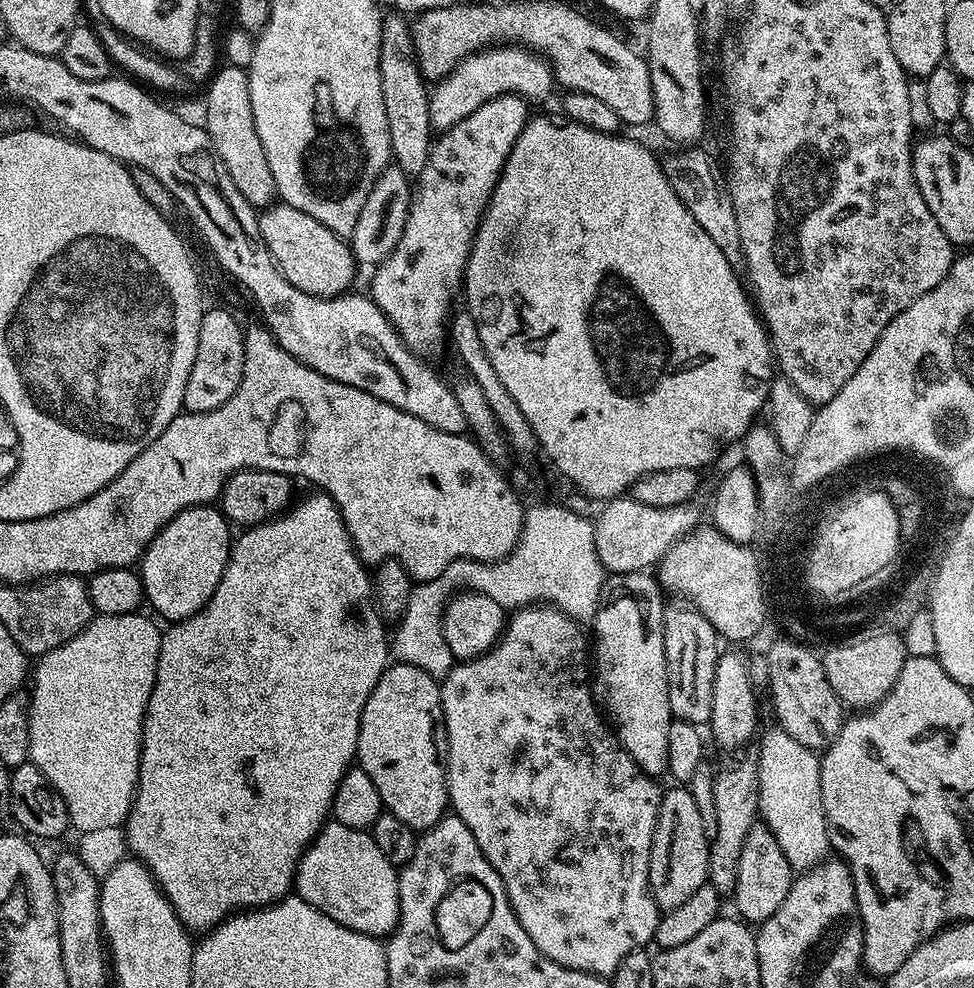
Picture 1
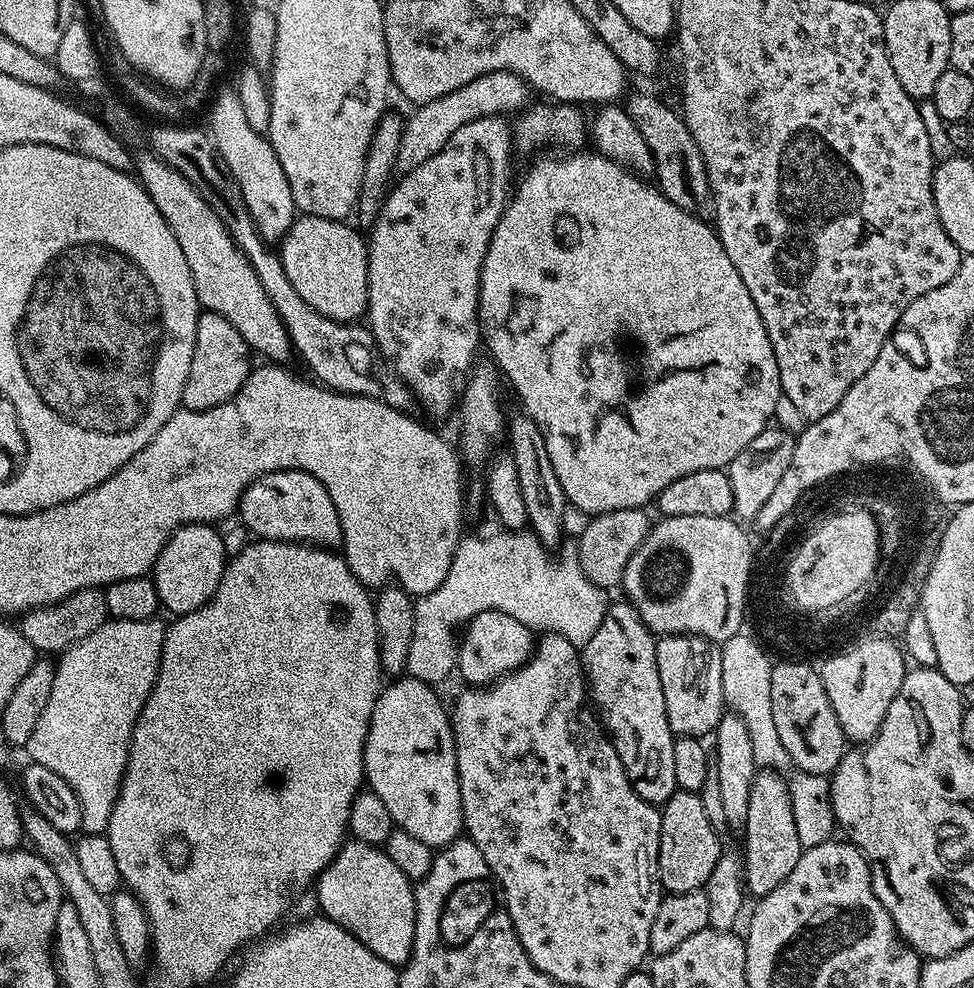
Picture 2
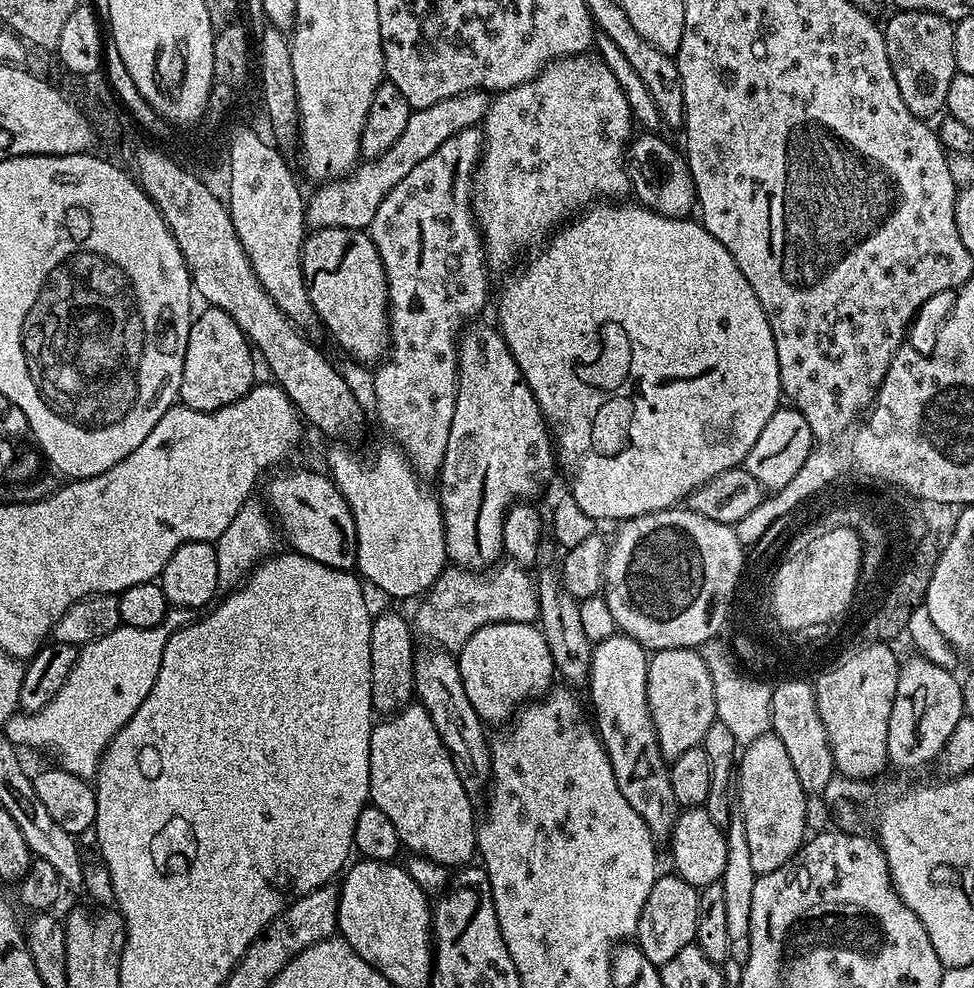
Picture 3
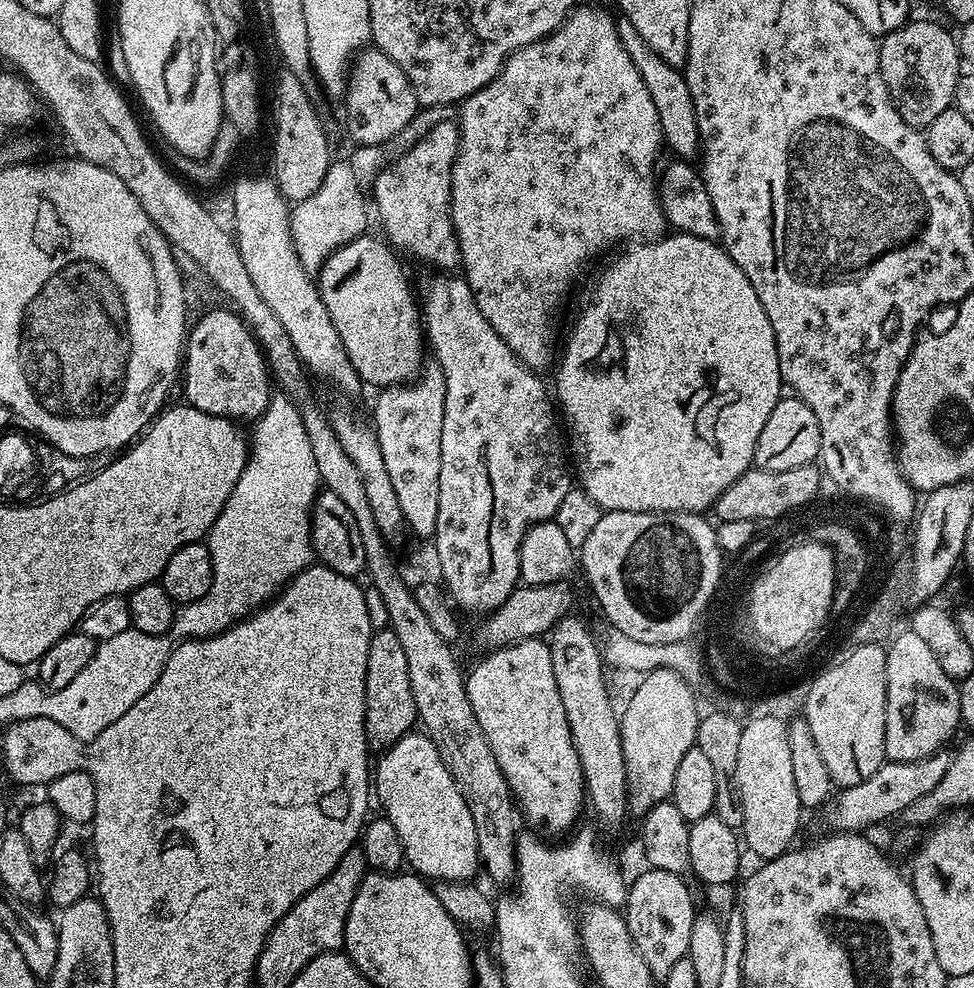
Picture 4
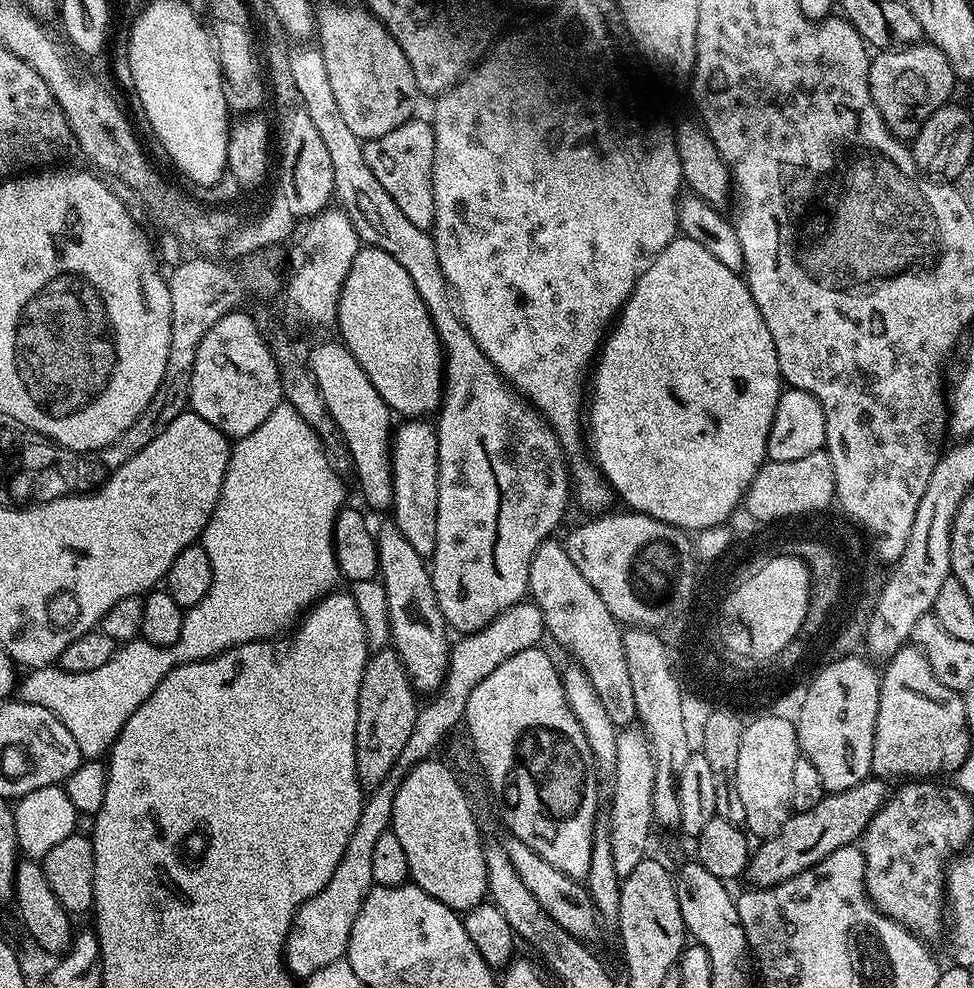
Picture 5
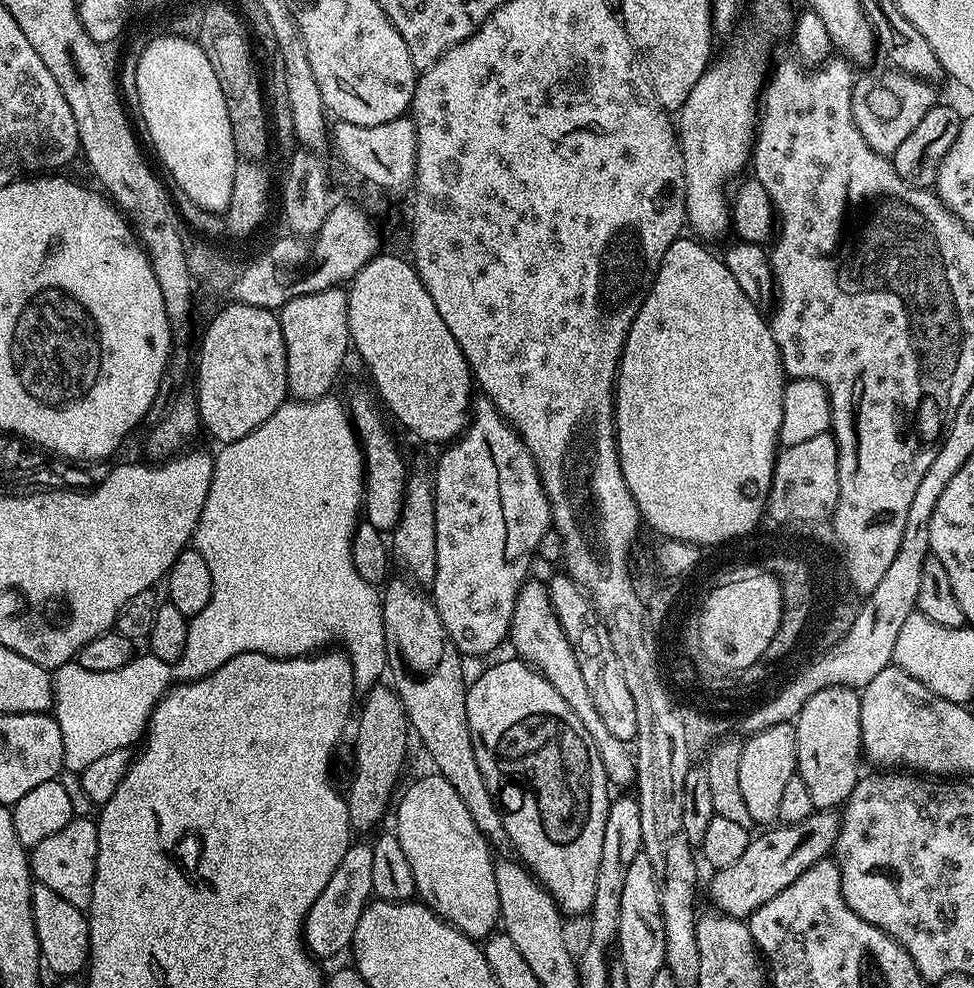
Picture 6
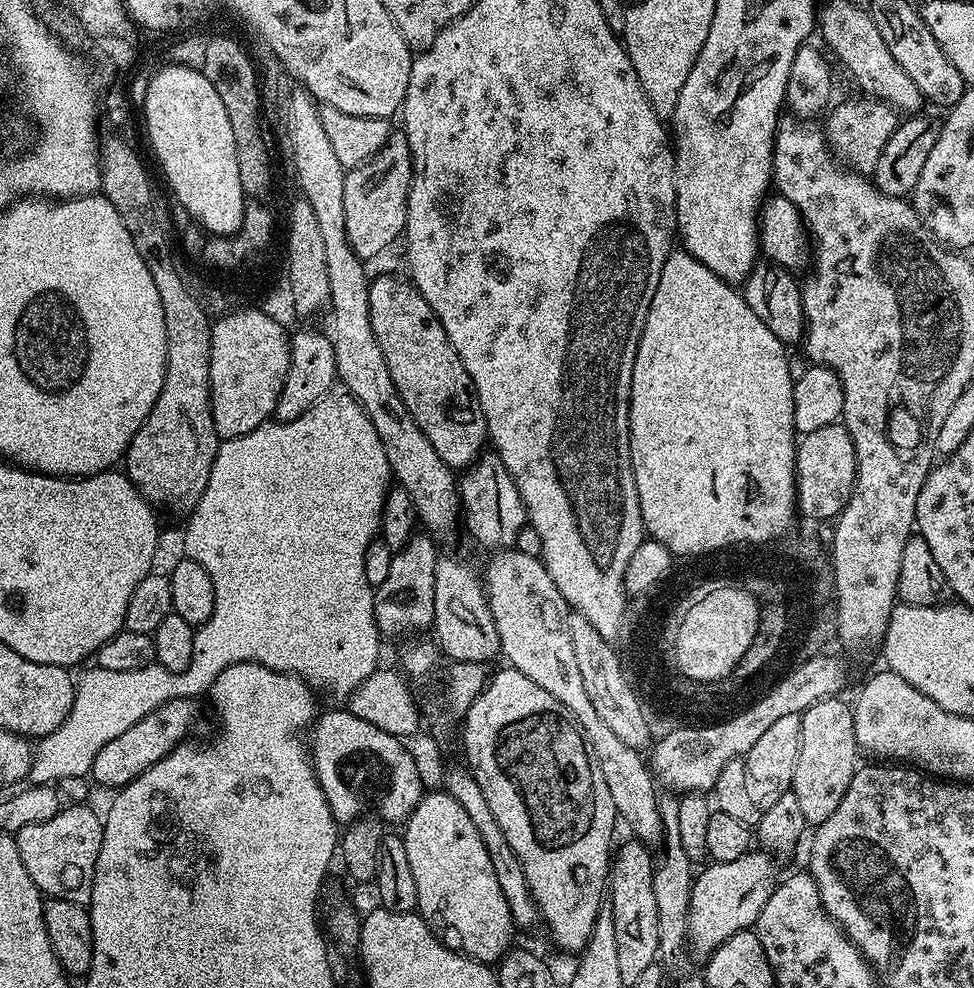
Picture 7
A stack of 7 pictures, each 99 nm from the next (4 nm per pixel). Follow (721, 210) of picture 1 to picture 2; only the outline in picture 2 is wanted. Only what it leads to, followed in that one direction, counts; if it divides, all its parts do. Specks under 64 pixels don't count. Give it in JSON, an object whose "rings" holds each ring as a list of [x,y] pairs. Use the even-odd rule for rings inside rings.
{"rings":[[[648,94],[634,95],[628,104],[626,103],[626,111],[650,147],[659,191],[684,211],[694,212],[700,210],[696,208],[704,204],[706,206],[710,189],[705,160],[689,128],[685,126],[683,117],[668,108],[660,99]]]}

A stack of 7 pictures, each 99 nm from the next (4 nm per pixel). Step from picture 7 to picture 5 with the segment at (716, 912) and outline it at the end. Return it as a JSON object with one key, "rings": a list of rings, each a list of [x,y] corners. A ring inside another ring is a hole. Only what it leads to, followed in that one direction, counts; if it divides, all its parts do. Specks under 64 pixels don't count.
{"rings":[[[869,778],[858,786],[850,786],[850,790],[827,793],[822,802],[810,810],[793,812],[778,834],[761,839],[757,848],[755,845],[748,861],[747,883],[758,888],[772,888],[802,874],[802,870],[810,870],[810,866],[822,862],[826,854],[834,854],[834,850],[842,850],[847,844],[856,844],[889,795],[890,788],[882,781]]]}

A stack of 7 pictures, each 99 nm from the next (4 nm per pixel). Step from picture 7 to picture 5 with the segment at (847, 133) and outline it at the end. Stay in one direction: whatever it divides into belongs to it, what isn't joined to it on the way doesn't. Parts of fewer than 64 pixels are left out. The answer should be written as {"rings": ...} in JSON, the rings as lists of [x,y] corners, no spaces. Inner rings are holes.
{"rings":[[[927,42],[877,51],[868,62],[870,98],[874,98],[874,106],[888,129],[905,142],[918,134],[934,110],[953,99],[952,87],[955,84],[958,84],[958,77],[946,54]]]}

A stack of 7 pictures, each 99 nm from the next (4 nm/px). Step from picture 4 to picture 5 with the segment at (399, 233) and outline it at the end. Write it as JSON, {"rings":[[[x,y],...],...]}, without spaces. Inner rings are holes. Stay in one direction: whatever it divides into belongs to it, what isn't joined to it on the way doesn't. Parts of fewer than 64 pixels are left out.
{"rings":[[[413,118],[407,120],[402,126],[390,130],[390,134],[382,134],[373,140],[363,141],[364,153],[366,154],[366,166],[374,170],[374,178],[382,182],[382,187],[390,198],[394,198],[398,210],[414,222],[414,226],[428,230],[431,229],[434,218],[434,190],[432,189],[432,167],[434,166],[434,130],[427,119]]]}

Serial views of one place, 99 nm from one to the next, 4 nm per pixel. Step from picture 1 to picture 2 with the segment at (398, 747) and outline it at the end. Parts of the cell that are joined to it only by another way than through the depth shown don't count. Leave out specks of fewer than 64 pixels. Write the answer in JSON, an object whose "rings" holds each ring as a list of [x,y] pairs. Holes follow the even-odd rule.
{"rings":[[[396,678],[391,681],[392,685],[385,687],[379,698],[376,699],[376,705],[372,711],[372,717],[368,723],[368,737],[364,739],[364,774],[366,777],[367,787],[378,798],[382,798],[382,806],[386,806],[392,815],[393,825],[406,834],[414,834],[418,842],[426,842],[434,850],[448,847],[455,840],[461,839],[464,832],[464,815],[462,814],[462,798],[460,797],[460,787],[458,786],[458,766],[456,765],[456,743],[452,737],[452,721],[450,719],[449,709],[444,708],[442,701],[436,697],[437,689],[430,684],[423,684],[421,680],[411,678]]]}

